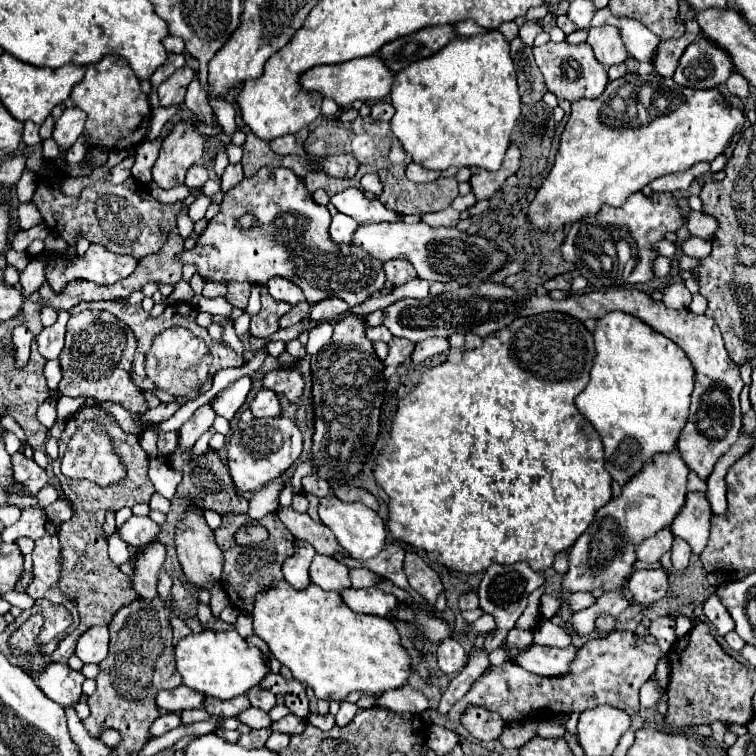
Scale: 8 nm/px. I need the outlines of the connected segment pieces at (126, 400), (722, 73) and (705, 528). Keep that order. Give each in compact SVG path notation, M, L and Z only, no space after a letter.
M83 310L69 318L65 348L59 354L63 378L59 390L65 396L85 396L95 400L111 400L127 408L129 412L147 412L147 400L131 380L131 362L137 348L133 330L105 310Z
M701 38L701 40L695 40L685 50L673 80L679 86L707 90L707 88L717 88L719 84L725 84L731 70L733 70L733 64L727 52L719 50L717 46Z
M689 492L683 512L679 512L679 516L675 516L669 530L673 532L673 536L689 540L693 552L703 552L707 538L709 538L711 516L713 516L713 512L709 508L705 494Z

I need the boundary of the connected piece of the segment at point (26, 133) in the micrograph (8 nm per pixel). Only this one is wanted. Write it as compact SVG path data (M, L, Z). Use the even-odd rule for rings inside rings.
M31 120L25 122L25 130L23 130L23 142L27 146L35 146L35 144L41 144L41 138L39 138L39 126L33 124Z

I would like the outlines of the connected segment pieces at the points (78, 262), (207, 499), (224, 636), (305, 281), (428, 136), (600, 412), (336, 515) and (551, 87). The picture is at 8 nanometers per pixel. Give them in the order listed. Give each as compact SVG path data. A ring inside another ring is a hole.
M91 244L89 250L83 256L73 256L67 258L65 254L49 254L49 252L41 252L35 258L45 262L45 280L51 288L55 288L55 292L59 294L69 282L73 280L89 280L95 284L115 284L123 278L127 278L135 266L137 260L133 256L119 256L119 254L111 254L109 250L105 250L101 244Z
M175 450L171 456L169 456L169 462L171 462L171 468L175 470L181 470L183 472L183 480L177 488L177 496L179 498L185 498L189 502L195 502L199 504L203 510L213 510L217 512L219 516L225 516L225 514L245 514L247 512L247 500L239 496L239 492L235 490L233 482L231 482L231 476L229 476L229 470L227 466L219 460L219 456L209 450L205 456L197 458L197 460L189 460L191 456L191 450L189 452L179 452Z
M205 630L201 634L189 634L177 642L175 658L185 686L219 700L231 700L235 696L247 694L269 672L265 654L259 648L249 646L235 630Z
M265 166L255 176L243 178L235 188L231 188L221 204L219 214L209 222L205 234L199 238L193 250L185 250L179 260L183 264L195 264L197 272L205 280L213 282L249 282L249 284L267 284L269 278L281 276L295 282L303 292L309 304L317 304L325 298L341 298L349 306L365 302L371 294L379 292L385 284L383 262L367 256L361 248L353 244L341 246L329 238L331 214L325 206L313 202L311 194L303 188L303 182L289 168Z
M489 30L485 36L457 36L435 56L419 60L395 76L391 104L395 108L391 130L413 162L429 170L449 166L497 170L521 114L509 44L499 30Z
M627 312L597 318L595 360L587 388L575 398L577 410L593 424L605 448L605 470L621 486L657 452L671 452L685 426L693 392L693 366L669 338Z
M335 496L319 498L319 518L327 528L331 528L339 544L357 560L369 560L385 548L383 520L377 516L377 512L367 508L363 502L341 502Z
M547 42L543 46L533 46L535 62L545 78L545 86L549 92L553 92L559 100L575 102L579 98L599 98L609 84L607 70L603 64L599 64L591 52L591 46L587 42L583 44L555 44Z

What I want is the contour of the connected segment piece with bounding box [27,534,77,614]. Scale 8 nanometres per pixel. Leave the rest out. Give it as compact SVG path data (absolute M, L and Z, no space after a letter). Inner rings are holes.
M45 534L41 540L35 542L35 550L33 550L33 580L27 586L27 594L31 598L47 598L51 604L61 604L65 606L71 614L77 614L77 606L67 600L67 596L63 596L59 592L59 576L61 576L61 544L55 536Z

